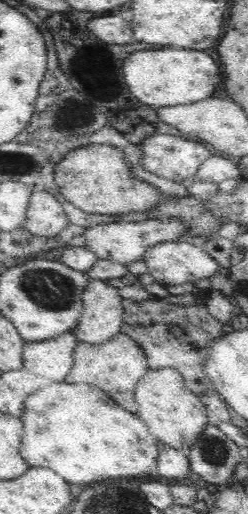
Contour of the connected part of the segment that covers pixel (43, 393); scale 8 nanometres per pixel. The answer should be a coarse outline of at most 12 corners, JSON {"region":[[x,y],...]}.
{"region":[[101,389],[25,398],[21,455],[67,483],[141,477],[158,441]]}

